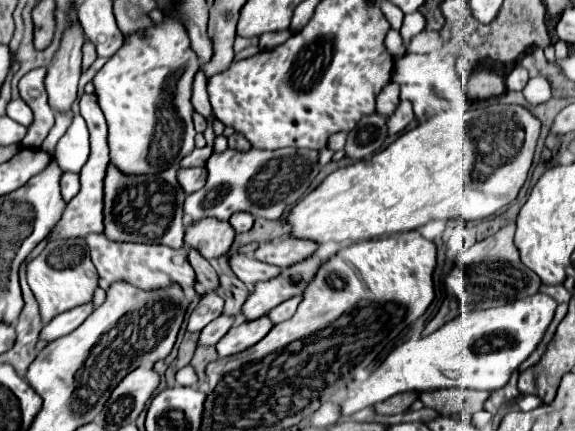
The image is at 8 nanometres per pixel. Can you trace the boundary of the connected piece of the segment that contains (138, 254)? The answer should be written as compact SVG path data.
M92 233L86 237L88 247L90 247L90 255L92 255L92 263L98 269L100 275L100 287L108 289L114 281L126 281L134 287L140 289L160 289L160 287L168 287L168 285L178 285L182 289L194 287L196 283L196 273L192 269L192 265L188 263L188 249L180 247L180 249L170 249L166 245L144 245L144 243L118 243L118 241L110 241L106 239L102 233Z

